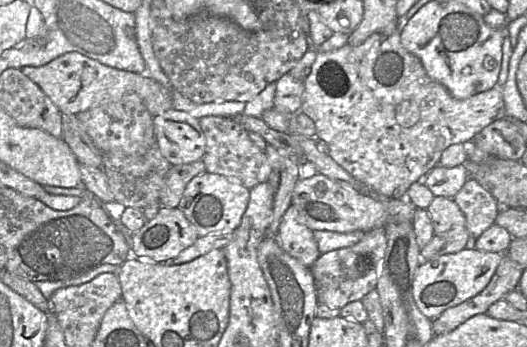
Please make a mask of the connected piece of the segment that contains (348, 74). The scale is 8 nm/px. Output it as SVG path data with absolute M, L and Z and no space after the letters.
M400 29L391 34L374 33L358 46L345 44L333 51L317 52L310 69L310 74L304 79L303 103L300 111L313 120L316 127L316 139L320 139L328 145L328 155L353 178L377 194L390 199L405 198L411 184L421 181L434 167L439 165L442 152L450 145L458 143L470 145L474 136L486 126L507 117L503 94L500 89L493 88L461 100L454 98L442 84L432 80L427 75L419 58L403 47Z

